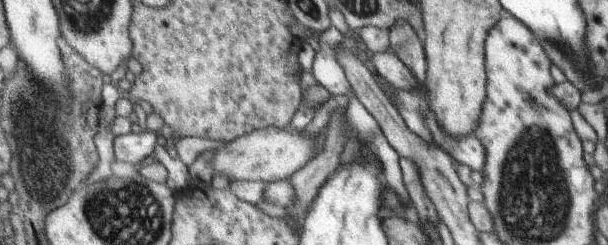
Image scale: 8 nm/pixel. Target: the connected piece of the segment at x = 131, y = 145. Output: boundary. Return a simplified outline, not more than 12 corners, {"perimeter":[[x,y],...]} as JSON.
{"perimeter":[[159,132],[118,135],[115,159],[139,165],[163,145]]}

